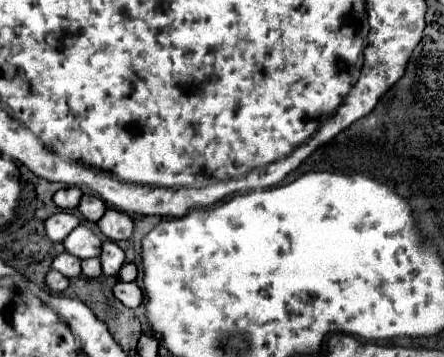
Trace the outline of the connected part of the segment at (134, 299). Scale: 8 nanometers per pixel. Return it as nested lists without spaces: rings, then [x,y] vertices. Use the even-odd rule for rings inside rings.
[[[119,281],[115,285],[113,293],[129,309],[137,309],[143,303],[143,291],[139,289],[137,283],[123,283],[123,281]]]

